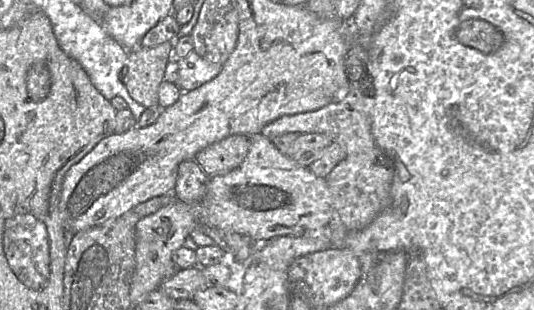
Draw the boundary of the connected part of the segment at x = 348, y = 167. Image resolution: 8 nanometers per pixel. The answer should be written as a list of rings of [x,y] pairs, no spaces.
[[[359,32],[358,38],[350,44],[346,54],[345,70],[348,78],[348,89],[338,100],[317,110],[282,116],[265,125],[261,134],[272,140],[288,132],[298,134],[319,133],[327,136],[331,142],[338,143],[344,151],[344,158],[328,174],[326,180],[333,199],[335,218],[338,218],[348,230],[358,231],[370,225],[389,206],[392,197],[394,168],[390,158],[377,145],[372,134],[371,114],[374,104],[374,87],[368,70],[368,44],[360,43]]]

